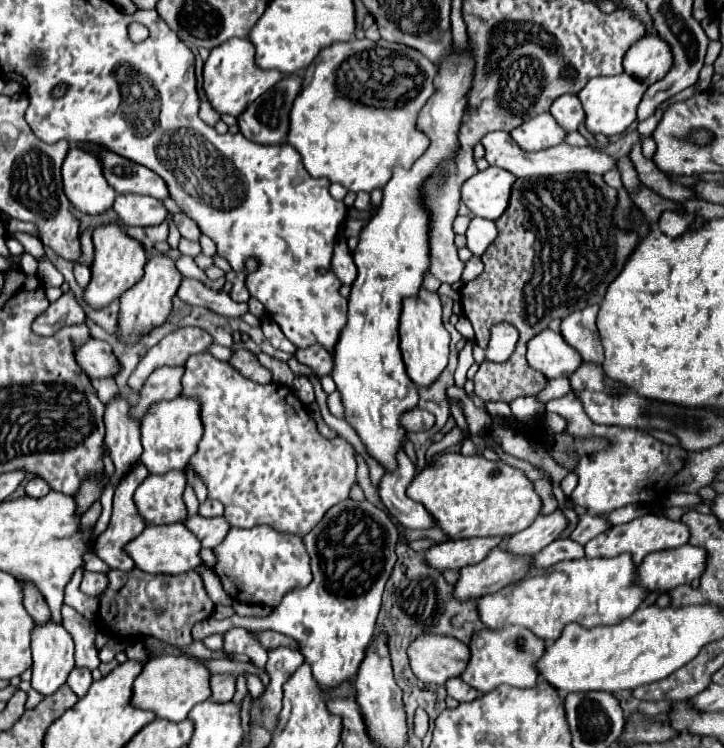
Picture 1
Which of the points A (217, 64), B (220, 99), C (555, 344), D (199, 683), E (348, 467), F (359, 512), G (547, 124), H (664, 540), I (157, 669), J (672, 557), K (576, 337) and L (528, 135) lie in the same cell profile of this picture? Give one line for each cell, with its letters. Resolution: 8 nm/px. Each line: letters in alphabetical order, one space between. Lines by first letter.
A B
C
D I
E
F
G L
H
J
K

